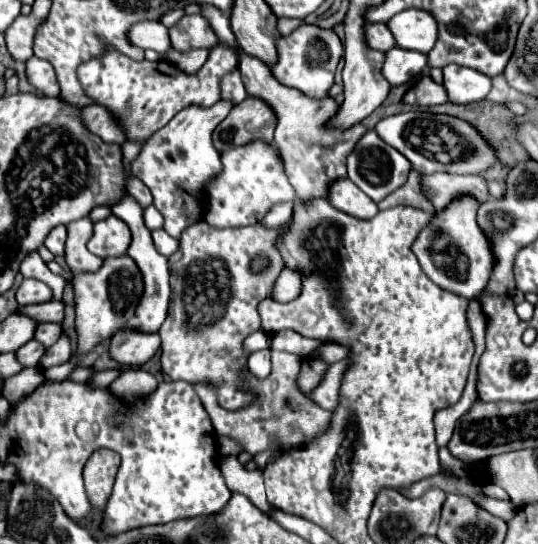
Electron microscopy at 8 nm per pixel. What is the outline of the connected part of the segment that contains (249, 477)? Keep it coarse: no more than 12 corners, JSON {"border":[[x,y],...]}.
{"border":[[236,456],[219,460],[231,492],[245,494],[259,510],[271,510],[263,471],[247,471]]}

